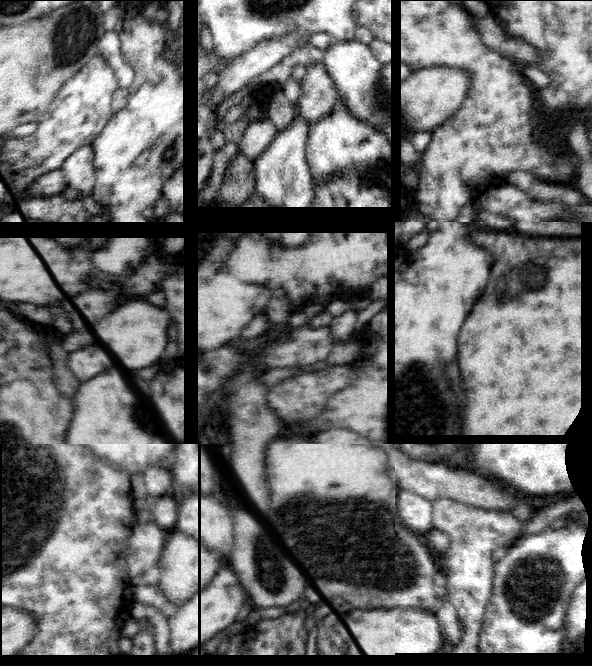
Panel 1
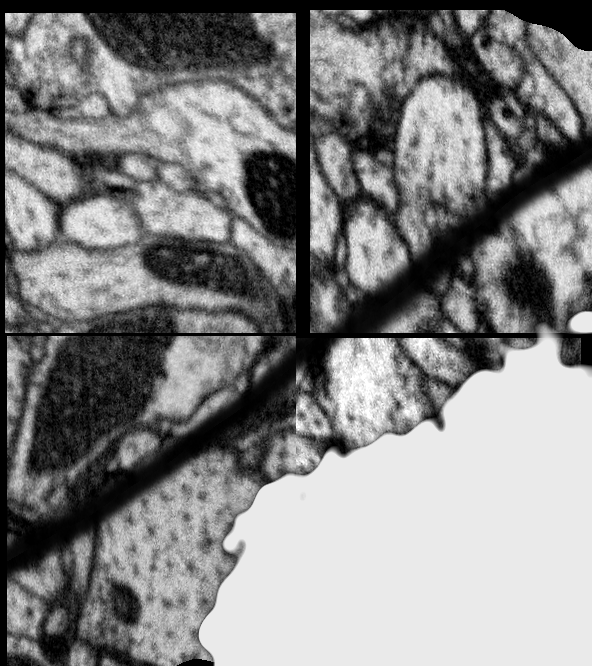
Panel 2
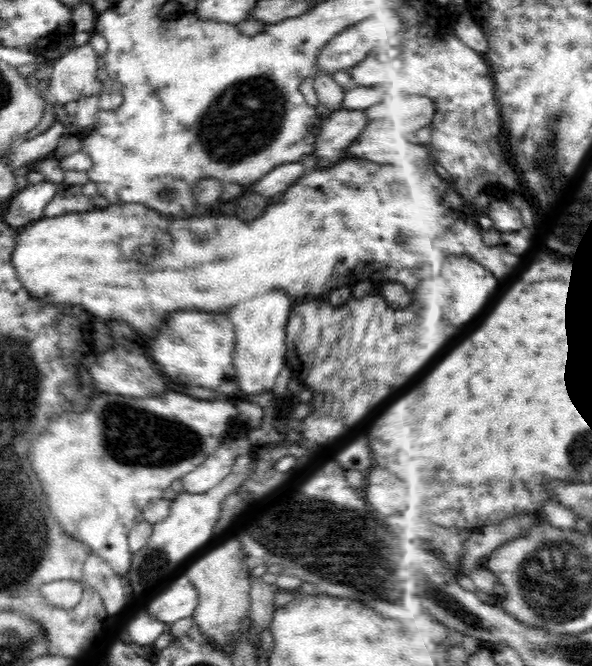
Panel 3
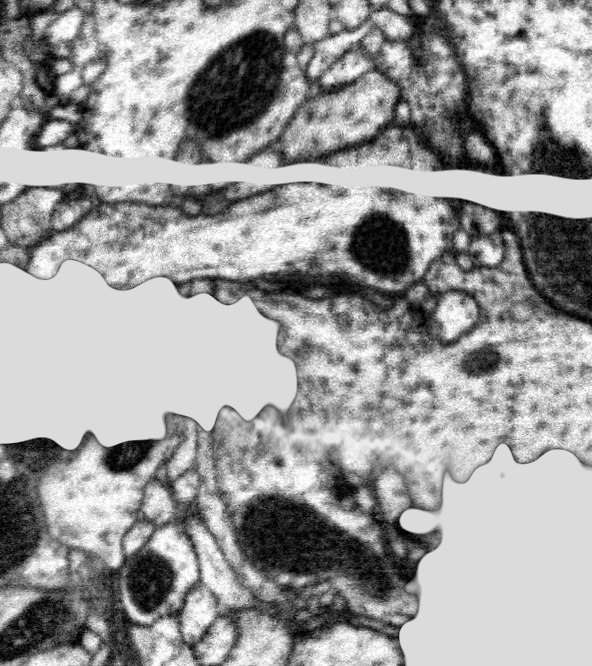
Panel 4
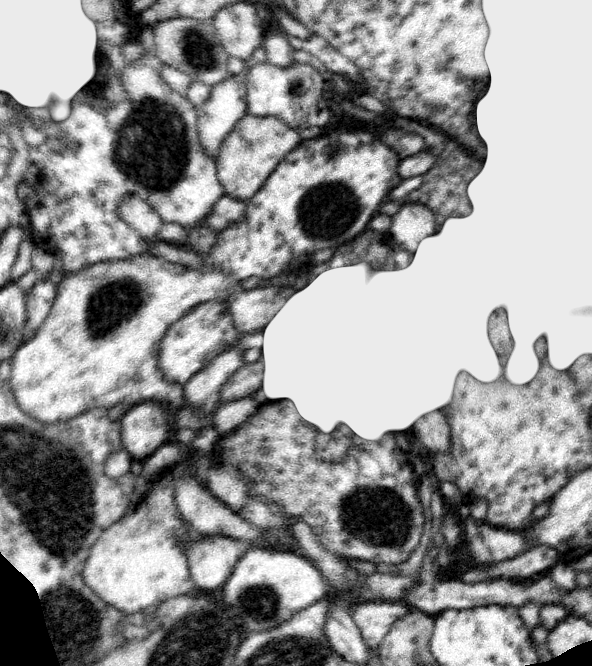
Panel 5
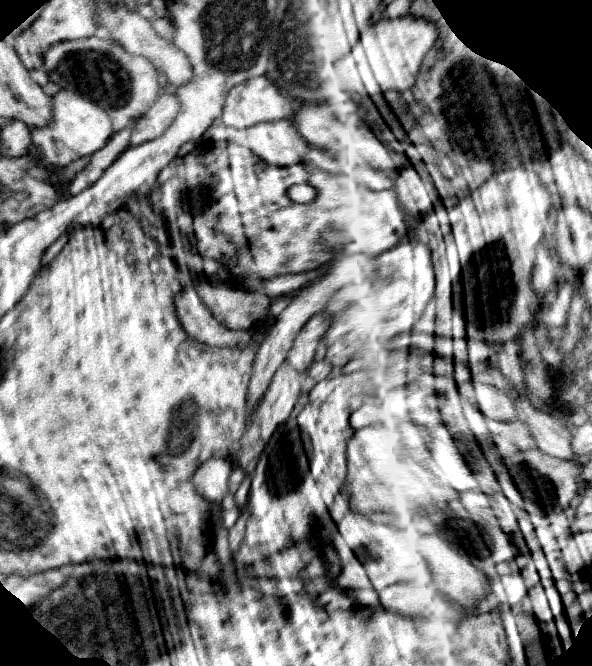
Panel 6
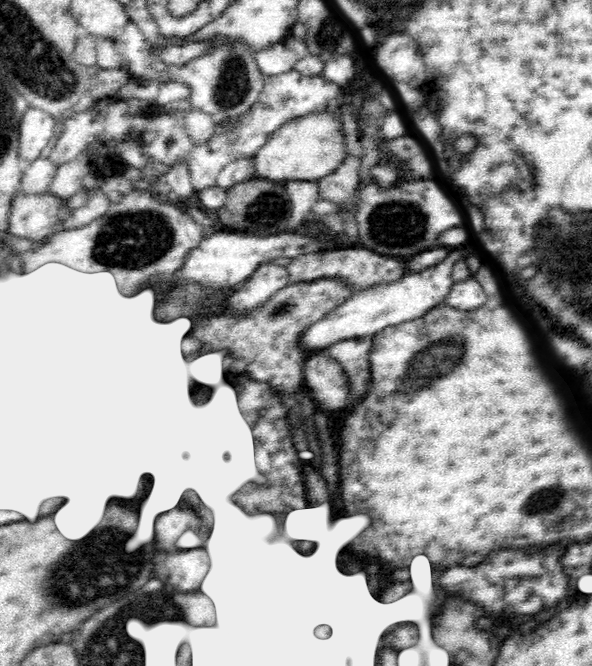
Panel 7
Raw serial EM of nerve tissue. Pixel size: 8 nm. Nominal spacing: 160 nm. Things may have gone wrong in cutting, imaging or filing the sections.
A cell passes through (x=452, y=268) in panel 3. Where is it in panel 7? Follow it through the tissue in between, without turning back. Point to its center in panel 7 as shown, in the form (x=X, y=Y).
(x=466, y=297)

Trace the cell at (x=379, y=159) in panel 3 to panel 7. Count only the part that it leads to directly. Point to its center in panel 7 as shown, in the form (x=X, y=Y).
(x=307, y=150)

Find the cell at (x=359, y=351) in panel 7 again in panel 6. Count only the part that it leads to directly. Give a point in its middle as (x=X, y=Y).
(x=193, y=315)

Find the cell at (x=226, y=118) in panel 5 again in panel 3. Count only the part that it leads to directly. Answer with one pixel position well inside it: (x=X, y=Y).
(x=359, y=99)

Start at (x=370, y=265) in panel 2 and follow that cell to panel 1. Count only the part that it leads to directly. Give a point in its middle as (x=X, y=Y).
(x=135, y=337)

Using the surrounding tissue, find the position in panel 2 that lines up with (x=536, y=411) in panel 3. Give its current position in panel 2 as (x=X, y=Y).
(x=145, y=540)

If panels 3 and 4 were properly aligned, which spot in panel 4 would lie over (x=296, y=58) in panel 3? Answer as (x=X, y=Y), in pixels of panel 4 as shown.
(x=291, y=13)

